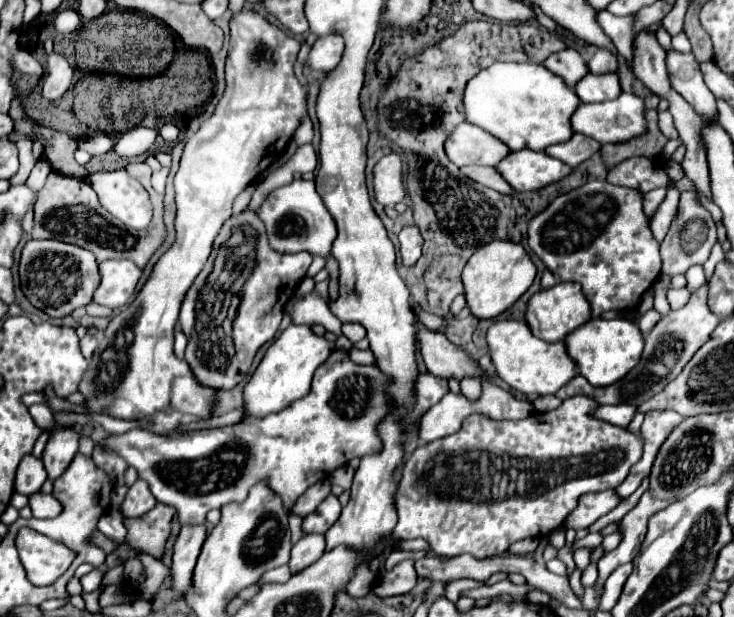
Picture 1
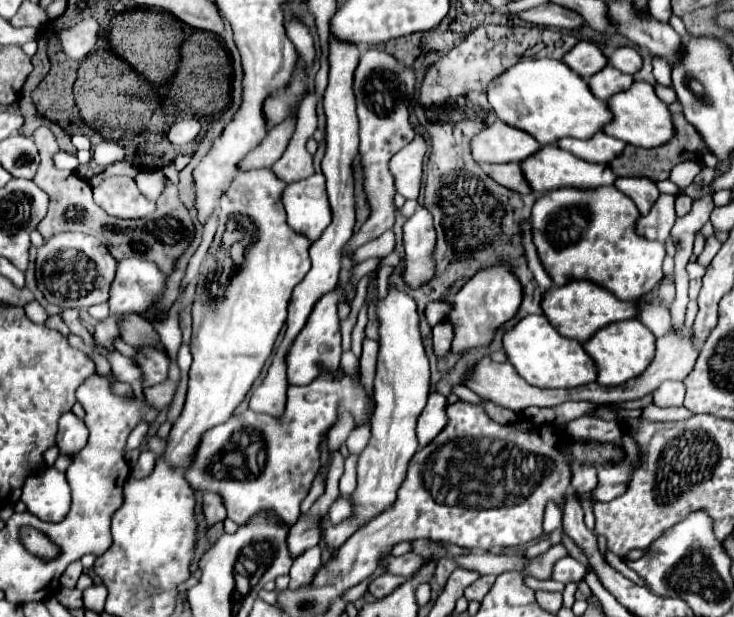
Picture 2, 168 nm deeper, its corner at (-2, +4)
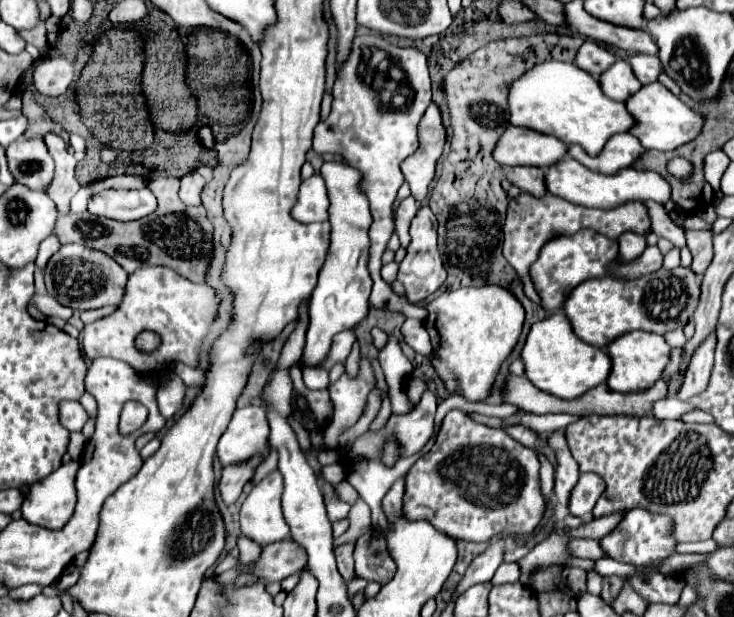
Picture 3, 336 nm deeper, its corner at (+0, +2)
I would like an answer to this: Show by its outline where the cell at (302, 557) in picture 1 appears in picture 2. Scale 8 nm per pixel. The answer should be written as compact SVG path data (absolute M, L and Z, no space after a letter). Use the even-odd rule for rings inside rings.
M318 545L314 549L298 555L290 569L290 589L308 585L320 565L322 565L322 549Z

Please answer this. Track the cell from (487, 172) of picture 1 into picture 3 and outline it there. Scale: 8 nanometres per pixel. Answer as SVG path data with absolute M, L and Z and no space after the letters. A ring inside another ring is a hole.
M504 167L504 175L510 183L520 187L522 191L544 197L546 195L546 183L544 183L544 169L540 167Z

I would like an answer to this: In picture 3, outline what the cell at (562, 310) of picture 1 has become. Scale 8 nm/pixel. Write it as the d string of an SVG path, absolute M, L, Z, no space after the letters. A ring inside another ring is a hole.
M680 265L674 271L662 267L632 281L618 277L588 279L568 295L564 313L582 341L596 347L606 347L630 331L650 331L664 335L674 329L684 329L698 307L698 299L700 277L690 267Z

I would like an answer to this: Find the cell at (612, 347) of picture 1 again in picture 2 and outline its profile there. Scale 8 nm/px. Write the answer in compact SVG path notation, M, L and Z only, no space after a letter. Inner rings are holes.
M626 319L626 321L616 321L600 331L596 331L588 341L584 341L584 351L592 357L598 377L596 383L614 387L620 385L632 377L638 377L642 369L646 369L654 357L654 341L656 337L646 329L638 319Z

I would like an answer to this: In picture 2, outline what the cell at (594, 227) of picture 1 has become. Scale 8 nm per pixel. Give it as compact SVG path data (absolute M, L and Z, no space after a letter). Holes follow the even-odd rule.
M602 185L598 189L556 189L542 195L532 207L532 241L556 287L562 287L572 279L588 279L614 293L620 301L638 301L662 279L662 261L666 257L664 243L648 241L638 235L638 217L640 211L634 201L630 201L630 197L620 193L614 185Z

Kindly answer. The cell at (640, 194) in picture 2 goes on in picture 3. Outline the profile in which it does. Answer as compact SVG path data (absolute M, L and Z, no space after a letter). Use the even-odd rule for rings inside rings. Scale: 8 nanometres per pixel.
M644 203L650 209L650 219L652 219L652 229L656 235L666 237L668 241L672 241L676 247L684 247L686 245L686 231L682 227L678 227L672 219L668 219L668 213L664 211L664 207L660 203Z

